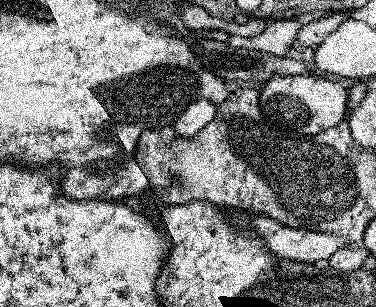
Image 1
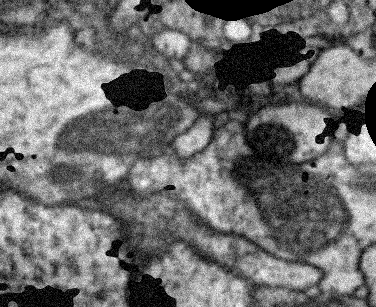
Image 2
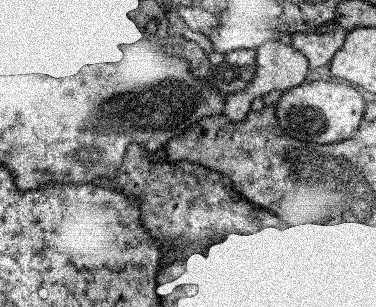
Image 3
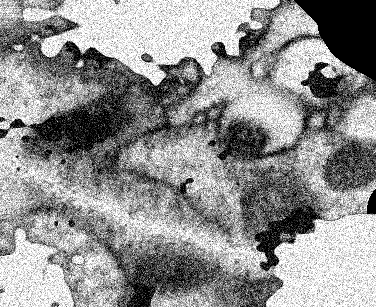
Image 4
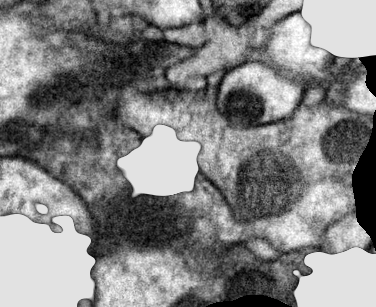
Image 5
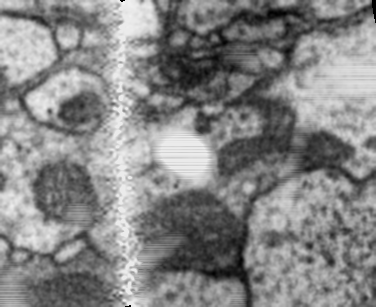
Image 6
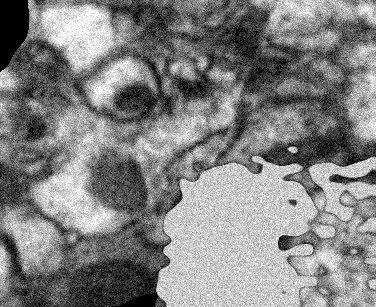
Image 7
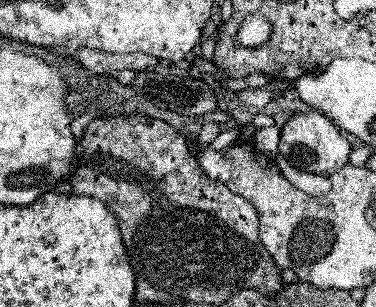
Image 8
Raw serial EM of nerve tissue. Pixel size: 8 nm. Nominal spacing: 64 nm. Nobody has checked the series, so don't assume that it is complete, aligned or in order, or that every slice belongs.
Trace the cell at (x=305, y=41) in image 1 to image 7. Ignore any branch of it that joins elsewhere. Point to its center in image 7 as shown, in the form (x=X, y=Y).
(x=122, y=19)

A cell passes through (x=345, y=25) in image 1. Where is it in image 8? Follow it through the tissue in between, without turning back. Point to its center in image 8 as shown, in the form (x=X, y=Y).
(x=361, y=98)

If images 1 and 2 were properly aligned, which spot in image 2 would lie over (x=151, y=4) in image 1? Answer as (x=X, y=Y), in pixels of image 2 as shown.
(x=138, y=37)

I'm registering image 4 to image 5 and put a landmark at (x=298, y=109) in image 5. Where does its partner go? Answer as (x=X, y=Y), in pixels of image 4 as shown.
(x=298, y=138)

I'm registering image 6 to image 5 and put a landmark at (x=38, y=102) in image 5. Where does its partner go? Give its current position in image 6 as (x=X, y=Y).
(x=283, y=115)

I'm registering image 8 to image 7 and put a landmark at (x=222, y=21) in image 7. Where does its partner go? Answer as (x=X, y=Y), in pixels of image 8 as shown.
(x=219, y=71)

